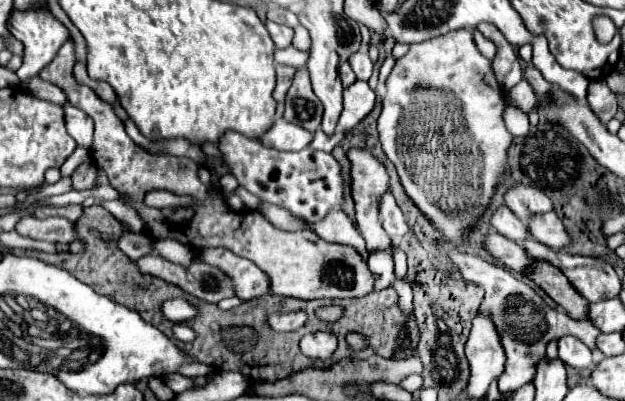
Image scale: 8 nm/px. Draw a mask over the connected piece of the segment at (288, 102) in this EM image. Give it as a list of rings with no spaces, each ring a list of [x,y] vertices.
[[[305,66],[297,68],[293,84],[285,96],[283,118],[309,132],[315,132],[321,126],[321,116],[323,116],[323,104],[311,88],[309,72]]]

